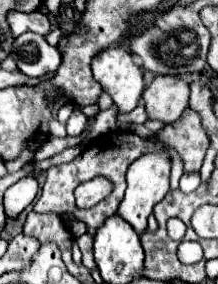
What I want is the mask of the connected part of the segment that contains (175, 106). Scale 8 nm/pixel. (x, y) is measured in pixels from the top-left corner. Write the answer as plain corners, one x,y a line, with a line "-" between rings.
156,75
154,81
144,89
142,101
148,119
162,123
174,123
188,105
190,83
174,75

